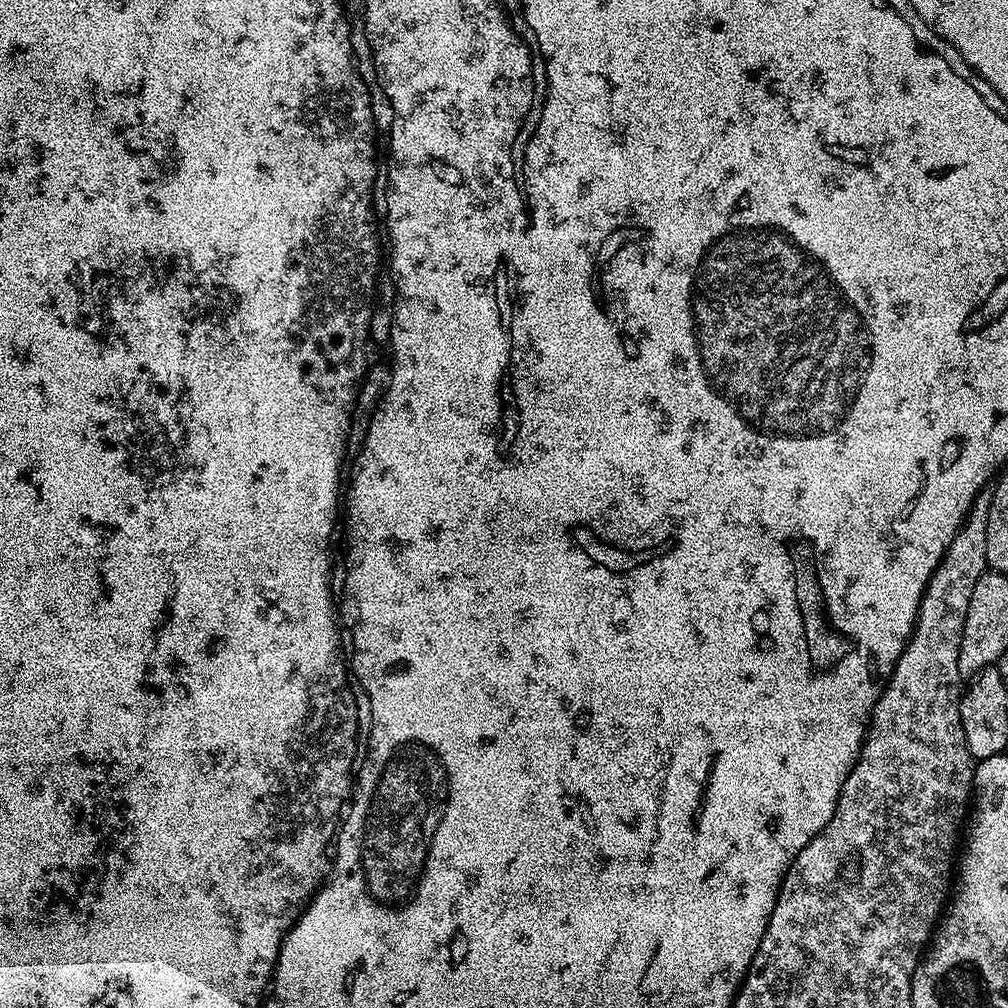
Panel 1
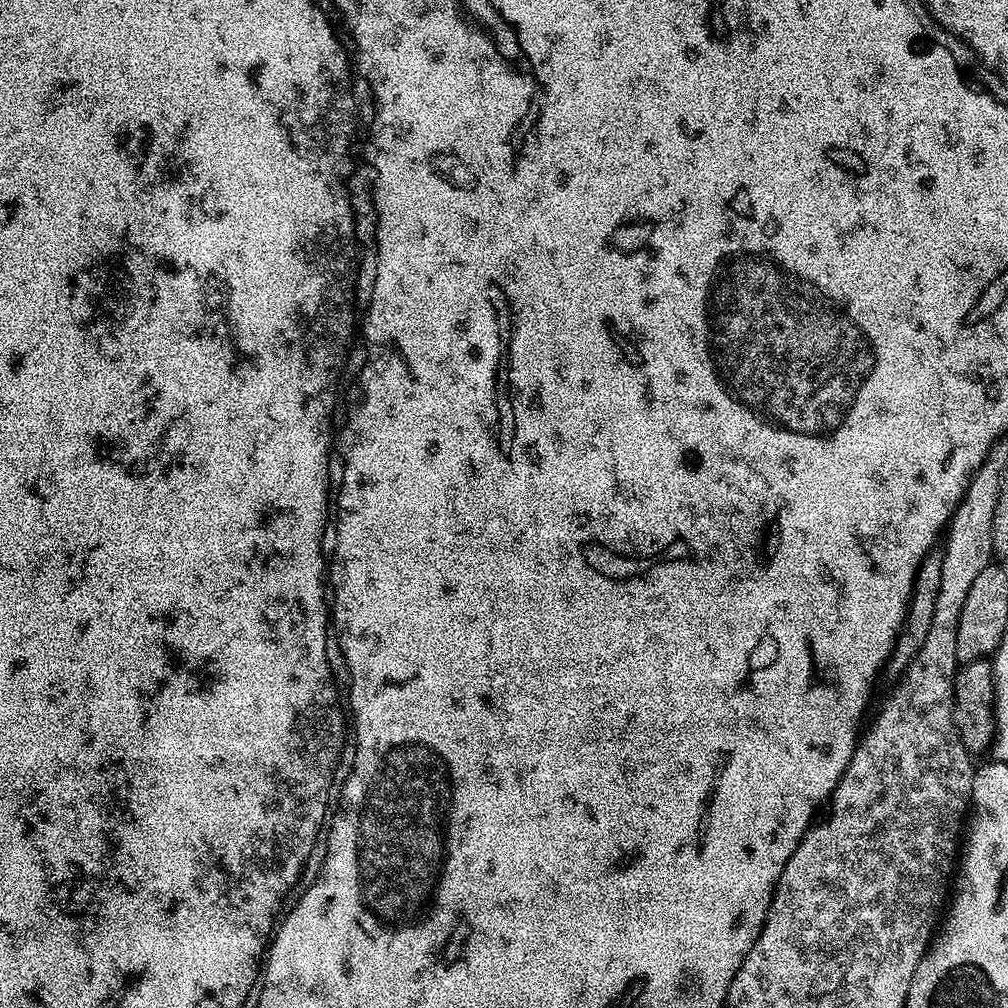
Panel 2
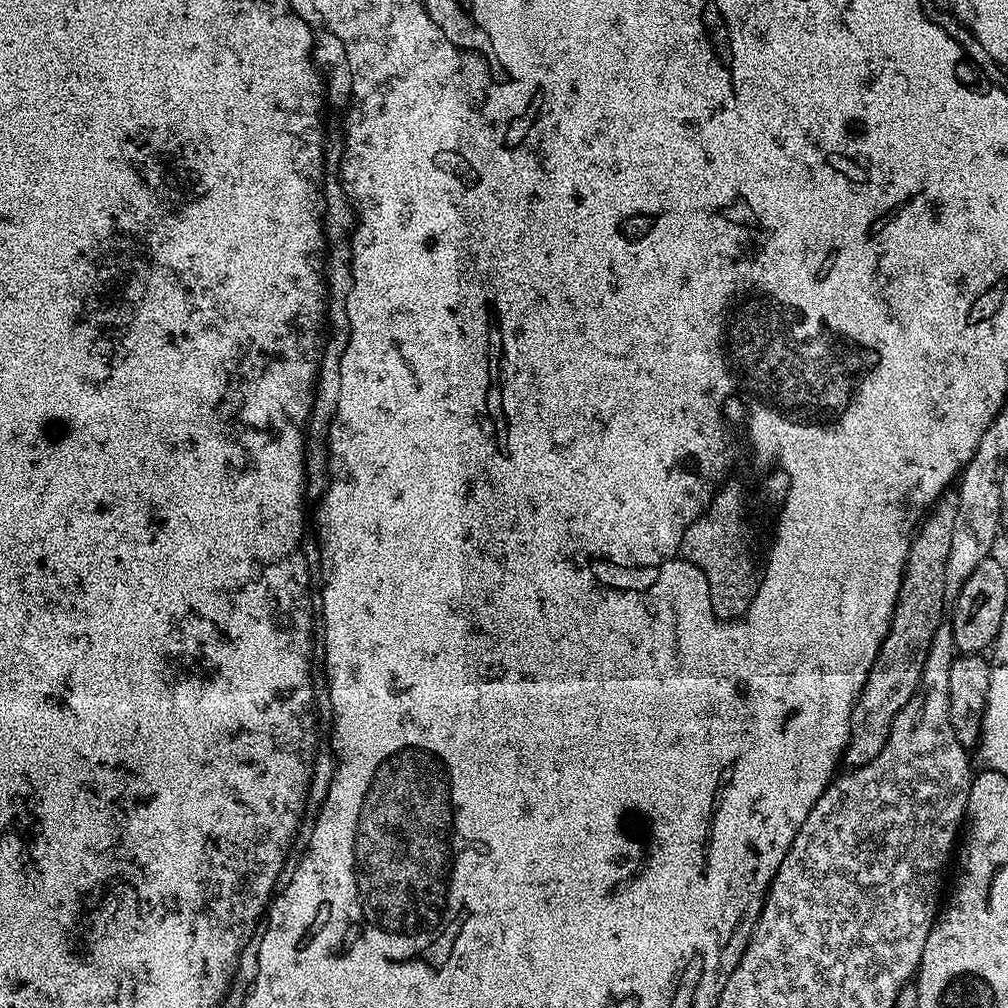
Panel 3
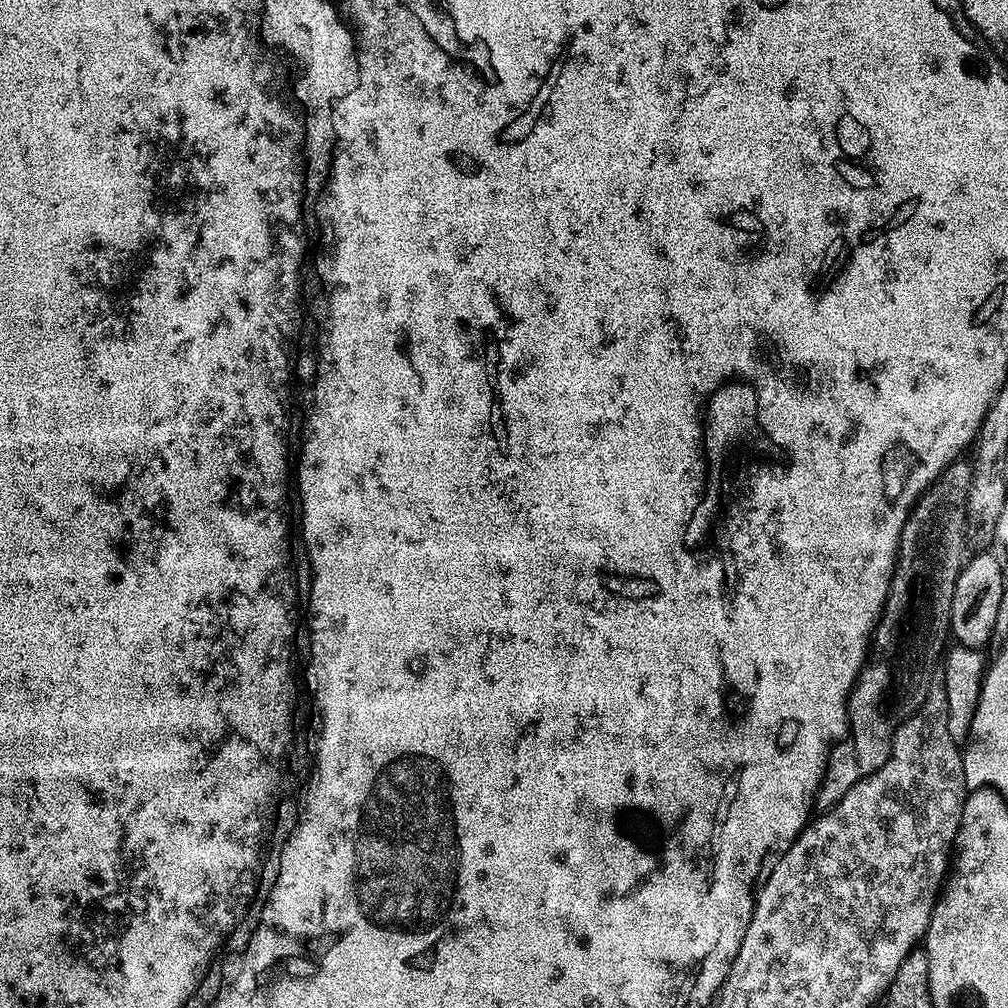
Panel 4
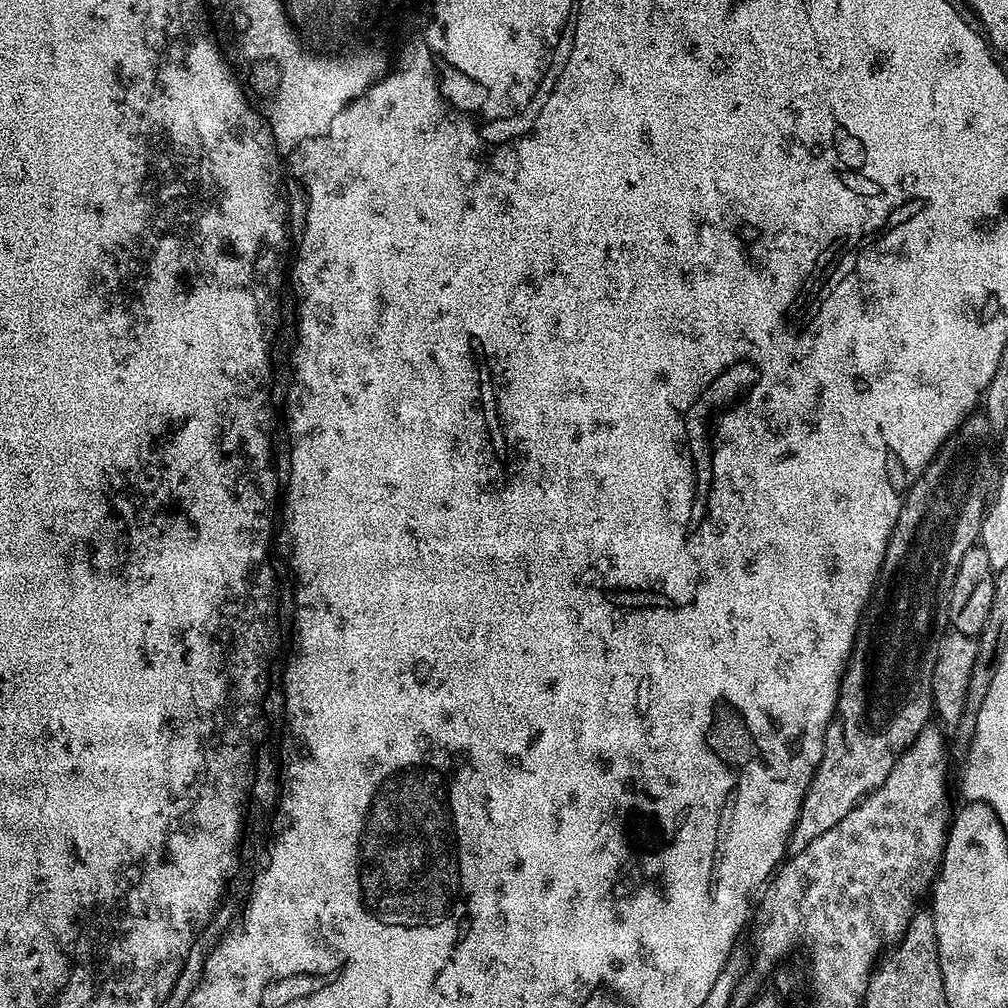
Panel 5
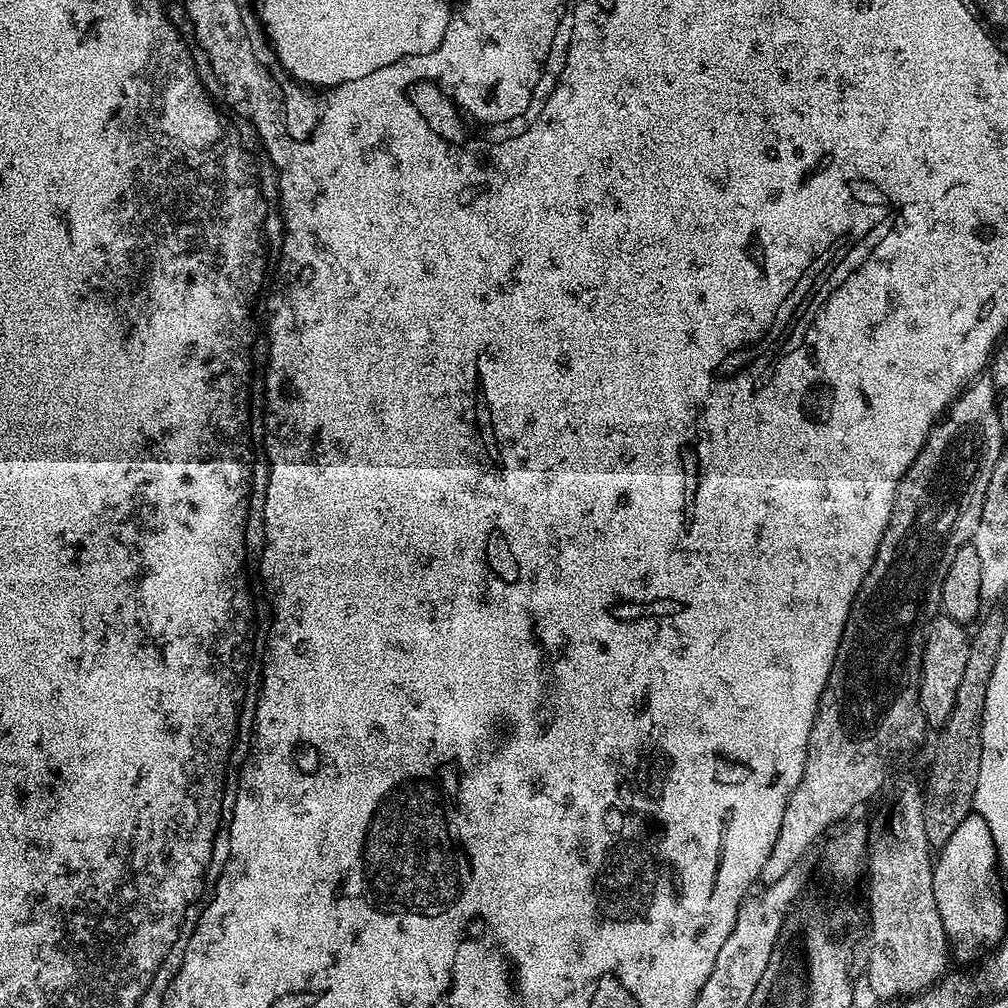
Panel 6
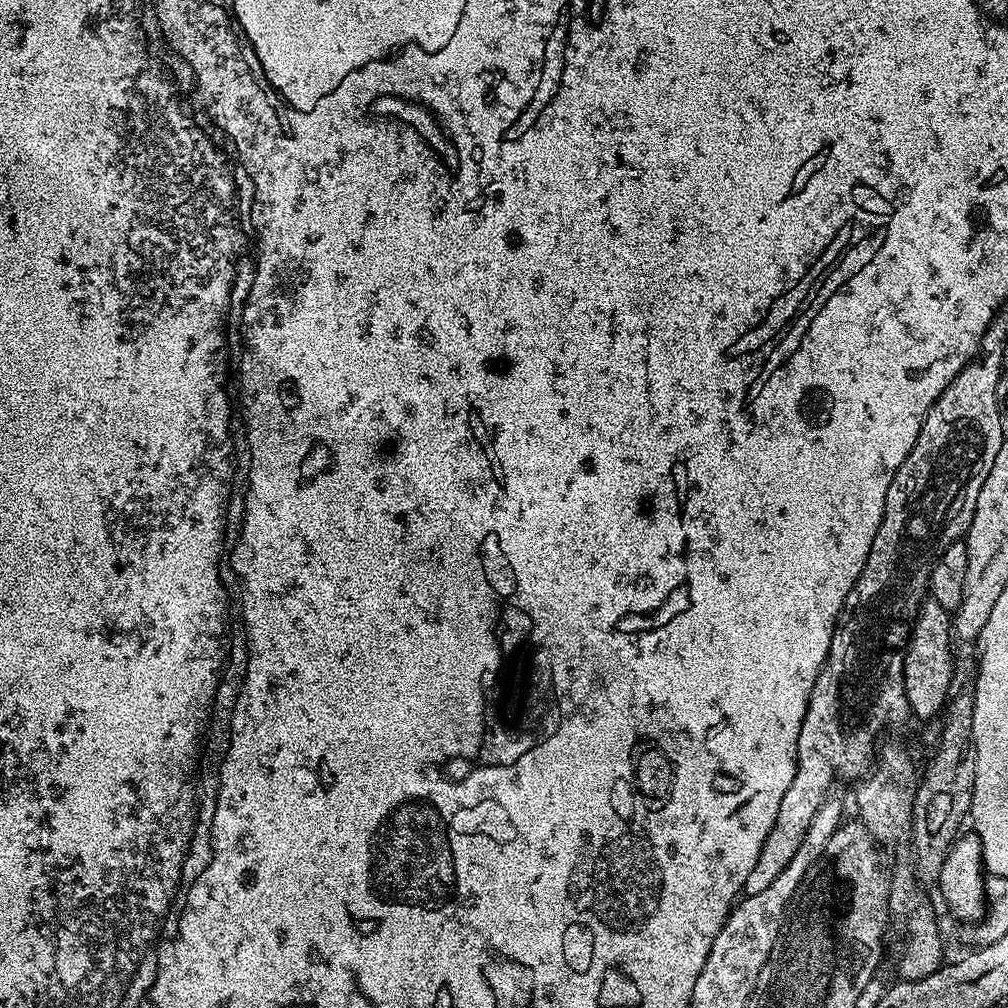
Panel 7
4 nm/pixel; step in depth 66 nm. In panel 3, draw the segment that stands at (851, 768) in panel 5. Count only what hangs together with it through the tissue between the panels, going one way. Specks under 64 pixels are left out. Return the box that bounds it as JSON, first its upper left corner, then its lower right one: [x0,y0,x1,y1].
[843,494,958,768]

